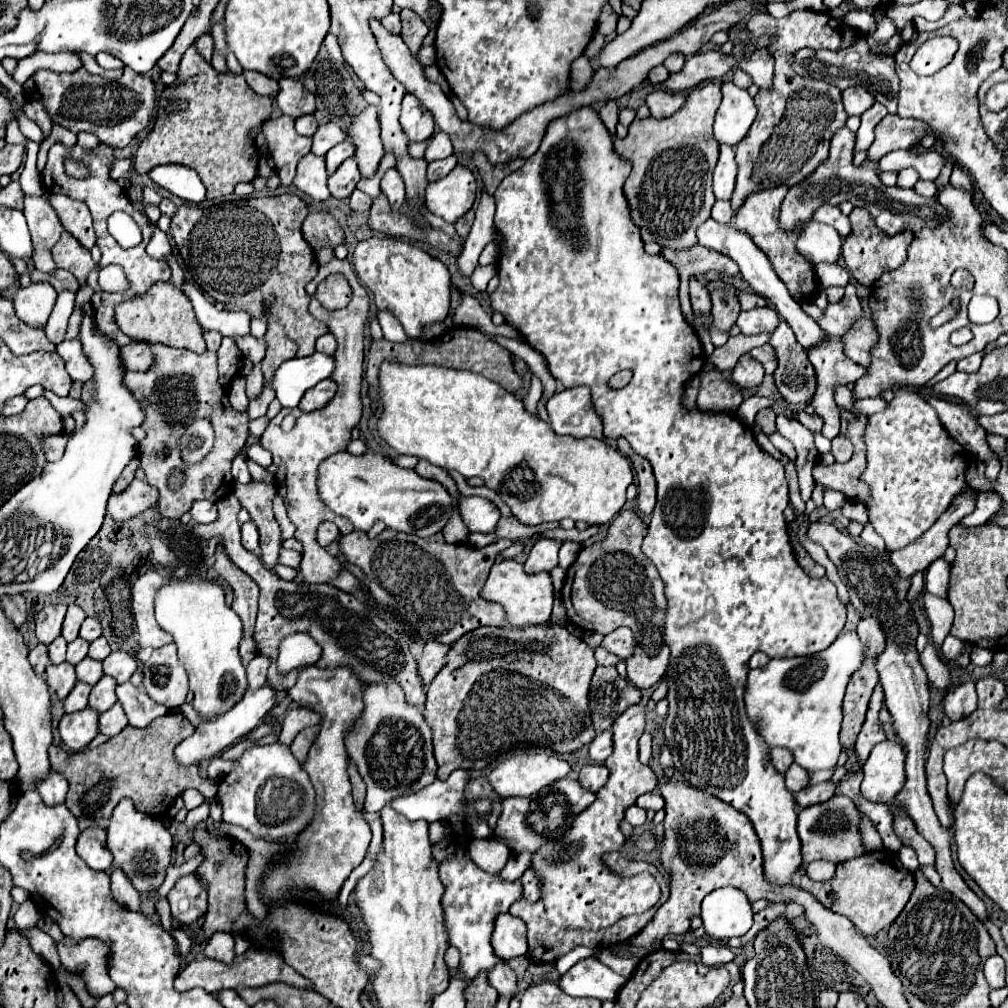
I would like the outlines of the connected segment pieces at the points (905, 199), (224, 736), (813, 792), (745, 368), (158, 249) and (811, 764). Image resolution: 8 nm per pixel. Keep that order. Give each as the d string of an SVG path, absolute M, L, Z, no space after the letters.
M842 127L834 133L830 141L830 157L826 165L820 165L804 185L796 185L796 189L790 189L780 211L780 221L782 229L790 229L802 223L808 223L812 213L828 203L828 205L838 205L844 199L850 201L856 207L868 209L876 225L886 233L886 235L896 235L898 225L922 225L922 227L934 227L940 223L940 217L944 217L944 207L932 197L920 197L914 193L914 189L902 189L902 187L886 187L878 173L874 169L856 169L852 165L852 149L856 143L856 135L848 129Z
M268 683L264 687L260 687L260 689L256 689L256 691L246 691L242 701L238 701L234 705L234 709L224 713L224 717L216 717L216 721L202 721L192 737L178 743L176 749L174 749L176 761L180 765L184 765L184 767L190 767L190 765L200 765L202 761L220 755L224 749L238 743L240 737L248 735L264 719L264 715L270 711L270 707L274 703L276 703L276 691Z
M824 781L818 785L810 785L796 795L796 801L802 807L818 805L822 801L828 801L828 797L832 797L836 793L836 787L838 787L838 781Z
M742 355L740 361L736 363L736 367L732 369L732 381L734 381L734 385L738 385L742 389L758 387L762 383L762 377L764 377L762 365L756 359L752 359L750 355Z
M154 229L152 239L150 239L148 247L146 247L146 253L150 257L154 257L154 259L166 259L166 257L172 255L172 247L170 247L170 241L168 241L168 237L166 237L164 231Z
M842 633L828 649L808 657L794 659L770 659L766 667L752 669L748 673L748 681L744 687L744 705L750 721L756 725L758 733L770 747L786 747L794 755L794 763L798 763L808 773L834 769L838 757L842 753L840 747L840 723L842 723L842 699L846 691L848 677L860 667L864 645L856 633Z

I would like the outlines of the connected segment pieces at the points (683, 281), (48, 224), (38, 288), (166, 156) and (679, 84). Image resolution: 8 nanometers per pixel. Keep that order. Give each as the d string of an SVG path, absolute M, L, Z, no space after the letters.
M694 245L692 249L682 249L682 251L662 249L660 255L666 261L670 261L680 275L680 305L682 305L684 319L688 323L692 323L692 307L690 307L690 295L688 295L688 281L692 275L706 273L710 269L714 269L726 277L738 277L740 275L738 265L730 257L726 257L718 251L706 249L702 245Z
M26 197L24 199L24 215L30 227L32 243L34 243L34 265L38 271L52 273L56 265L52 261L52 247L60 239L62 225L54 207L44 197Z
M32 283L26 289L18 289L14 297L14 309L18 317L32 327L46 325L54 303L56 303L56 291L48 283Z
M192 45L178 69L174 87L166 87L156 105L156 123L136 151L134 171L148 173L156 165L180 163L198 171L206 185L206 199L234 191L236 183L250 183L258 175L258 151L252 133L270 119L272 97L254 93L242 75L216 73Z
M702 51L686 59L684 67L678 73L670 73L660 89L670 93L688 93L702 81L726 75L732 65L734 61L730 59L730 55L724 55L720 51Z

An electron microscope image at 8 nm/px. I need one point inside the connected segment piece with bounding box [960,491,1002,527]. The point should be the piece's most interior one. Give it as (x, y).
(988, 504)

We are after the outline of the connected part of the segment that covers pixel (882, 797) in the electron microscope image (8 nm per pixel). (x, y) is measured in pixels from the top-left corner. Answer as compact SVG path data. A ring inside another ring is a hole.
M882 741L880 745L874 745L862 767L862 797L876 803L890 803L904 785L904 759L906 753L896 741Z

